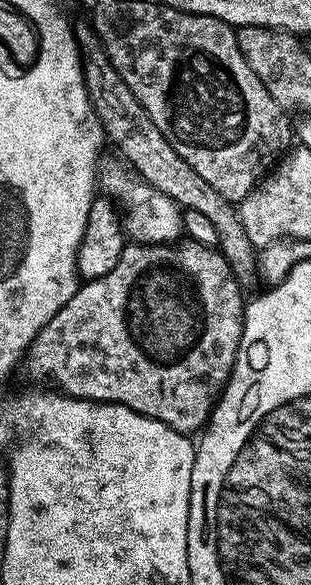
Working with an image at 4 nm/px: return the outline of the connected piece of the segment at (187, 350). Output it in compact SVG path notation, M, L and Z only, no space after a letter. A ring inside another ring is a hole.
M186 238L180 239L174 247L161 244L128 243L123 249L117 266L113 266L113 270L109 270L109 274L101 278L80 283L73 298L69 298L69 302L65 302L65 306L61 306L61 310L57 310L57 314L53 314L53 318L49 318L47 325L37 334L33 353L35 352L35 360L39 363L39 374L45 380L52 380L55 383L52 385L58 391L75 396L79 400L101 400L105 404L124 404L129 406L129 410L137 410L137 414L145 414L149 418L165 422L165 426L178 432L198 433L210 420L217 397L227 387L227 379L231 377L231 371L235 365L243 333L243 309L245 307L245 296L242 296L239 291L241 291L241 285L232 274L229 262L218 248L201 246Z

